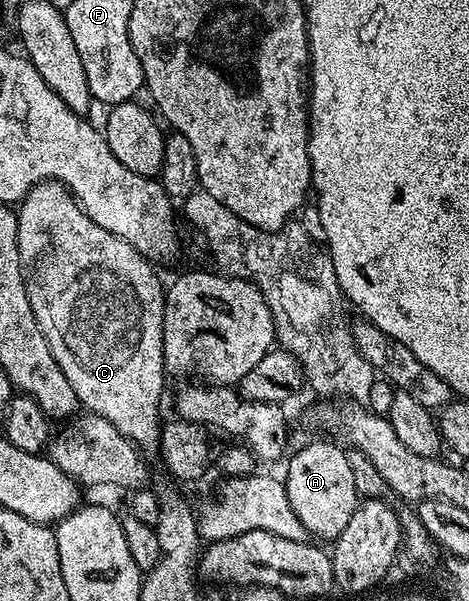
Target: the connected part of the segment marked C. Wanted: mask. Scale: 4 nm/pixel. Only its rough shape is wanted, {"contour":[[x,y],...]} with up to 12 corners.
{"contour":[[62,183],[16,207],[24,285],[89,413],[161,442],[164,283]]}

